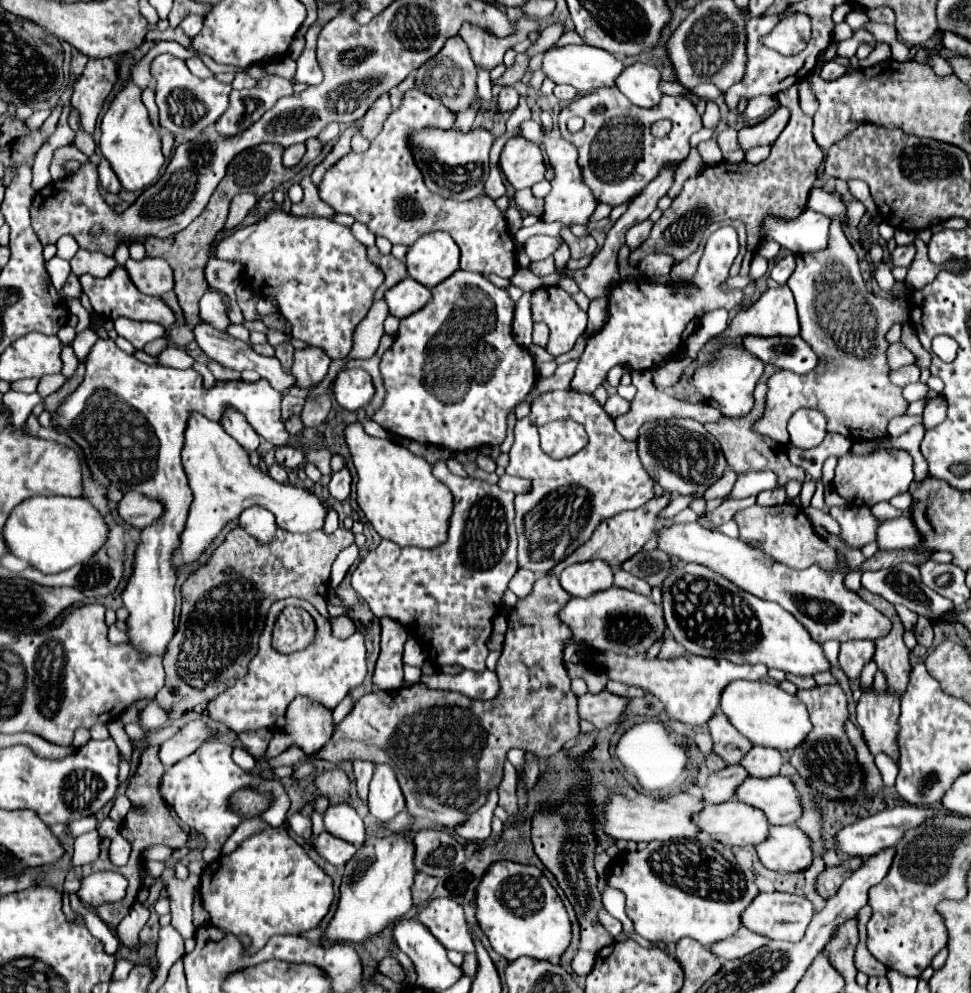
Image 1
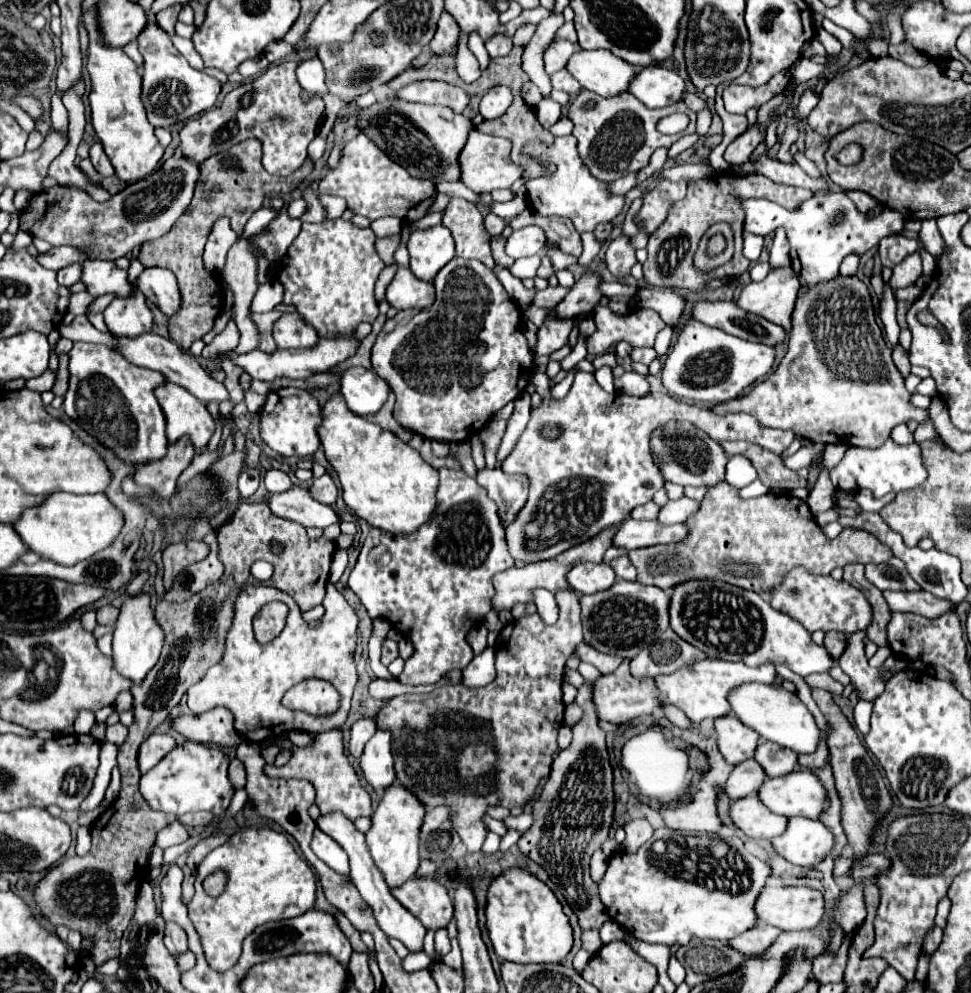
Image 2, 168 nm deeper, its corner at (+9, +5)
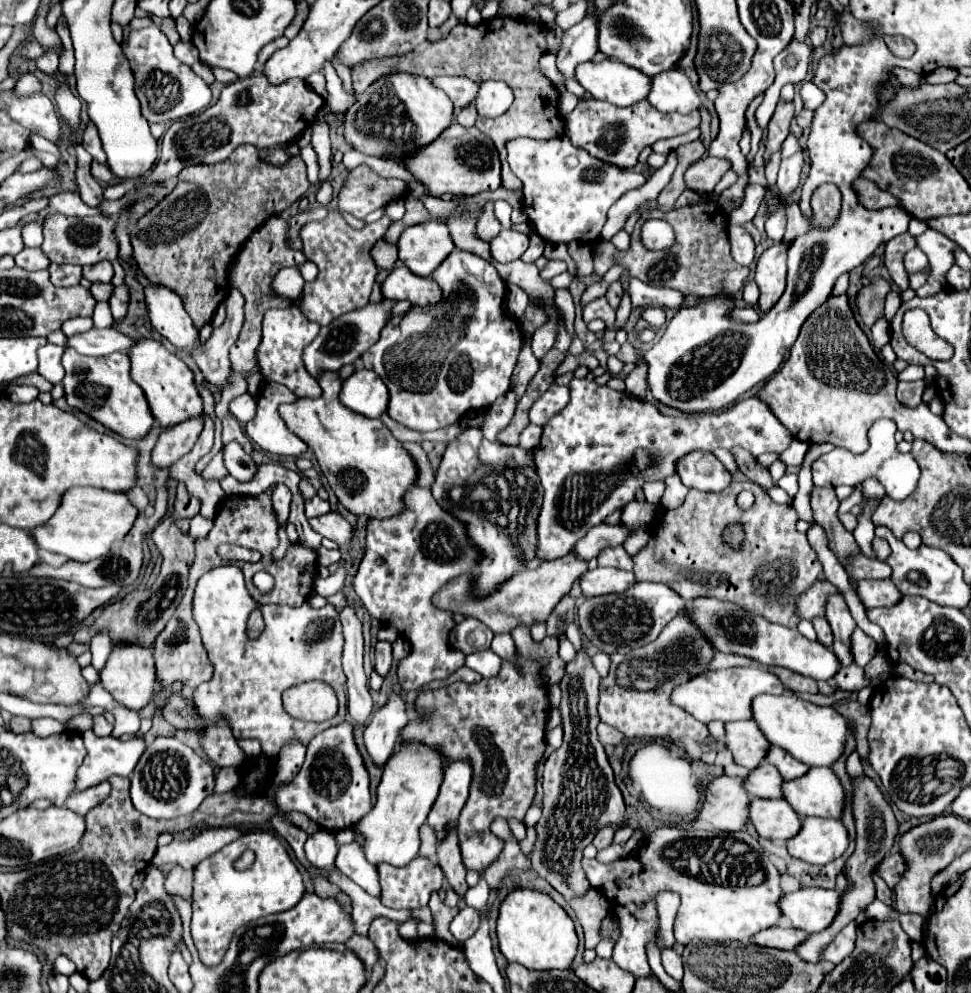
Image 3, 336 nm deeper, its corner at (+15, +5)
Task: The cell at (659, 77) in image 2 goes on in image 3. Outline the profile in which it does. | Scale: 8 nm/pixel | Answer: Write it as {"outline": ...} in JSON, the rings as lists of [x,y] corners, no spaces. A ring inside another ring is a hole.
{"outline":[[[664,71],[652,77],[652,91],[648,101],[658,111],[676,111],[676,113],[690,113],[702,107],[702,99],[690,79],[678,71]]]}

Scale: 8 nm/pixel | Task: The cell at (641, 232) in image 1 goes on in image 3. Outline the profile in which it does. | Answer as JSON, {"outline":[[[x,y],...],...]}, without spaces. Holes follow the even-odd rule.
{"outline":[[[620,281],[610,283],[610,287],[608,287],[608,291],[606,291],[606,299],[608,299],[608,303],[612,305],[612,309],[618,309],[618,305],[620,305],[620,301],[622,301],[622,295],[624,295],[624,289],[622,289]]]}

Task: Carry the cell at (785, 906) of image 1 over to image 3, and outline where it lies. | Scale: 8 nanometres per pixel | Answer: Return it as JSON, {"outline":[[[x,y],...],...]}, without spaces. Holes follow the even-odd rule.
{"outline":[[[804,887],[794,893],[786,893],[780,899],[782,915],[808,933],[824,931],[836,917],[840,905],[840,891],[822,887]]]}

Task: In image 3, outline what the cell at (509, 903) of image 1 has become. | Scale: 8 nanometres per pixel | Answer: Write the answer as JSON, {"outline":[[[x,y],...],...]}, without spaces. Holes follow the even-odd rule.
{"outline":[[[514,889],[508,893],[500,905],[498,917],[498,943],[504,957],[512,963],[520,963],[526,969],[550,971],[550,969],[570,969],[570,963],[578,951],[578,935],[574,931],[574,921],[568,913],[554,903],[546,893],[534,889]]]}

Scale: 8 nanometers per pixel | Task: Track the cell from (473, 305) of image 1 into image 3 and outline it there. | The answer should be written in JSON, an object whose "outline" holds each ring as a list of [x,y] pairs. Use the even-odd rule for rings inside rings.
{"outline":[[[454,249],[448,259],[436,267],[432,279],[436,279],[444,291],[444,305],[454,305],[454,309],[442,307],[440,317],[434,317],[432,327],[406,339],[398,331],[398,319],[392,319],[392,325],[384,329],[378,343],[374,343],[374,347],[362,355],[364,367],[376,371],[390,391],[388,415],[400,425],[416,431],[434,431],[452,425],[460,421],[470,409],[486,409],[498,397],[506,395],[510,391],[510,377],[522,347],[520,327],[504,311],[506,283],[492,263],[476,257],[476,273],[470,273],[466,265],[466,253]]]}

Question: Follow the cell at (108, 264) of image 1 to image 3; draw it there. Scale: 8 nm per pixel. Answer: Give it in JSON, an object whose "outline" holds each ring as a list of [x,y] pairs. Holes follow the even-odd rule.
{"outline":[[[26,247],[24,251],[20,251],[14,257],[14,263],[16,263],[16,267],[26,269],[26,271],[40,271],[40,269],[46,269],[50,261],[48,261],[48,257],[40,249]]]}

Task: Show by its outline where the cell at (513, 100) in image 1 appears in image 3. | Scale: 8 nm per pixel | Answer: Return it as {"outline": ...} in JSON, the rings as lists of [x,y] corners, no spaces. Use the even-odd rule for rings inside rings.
{"outline":[[[484,81],[476,95],[476,109],[482,117],[500,117],[512,105],[512,91],[506,83]]]}

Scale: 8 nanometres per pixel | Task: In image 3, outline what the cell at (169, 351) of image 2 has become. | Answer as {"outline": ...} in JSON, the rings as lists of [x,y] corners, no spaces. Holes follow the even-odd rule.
{"outline":[[[90,329],[80,335],[72,335],[66,341],[66,347],[76,349],[82,355],[102,357],[116,351],[128,351],[132,347],[132,339],[118,333],[116,329]]]}

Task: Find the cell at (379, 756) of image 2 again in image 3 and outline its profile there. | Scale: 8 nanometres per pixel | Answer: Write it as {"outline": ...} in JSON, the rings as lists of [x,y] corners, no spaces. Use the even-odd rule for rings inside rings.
{"outline":[[[392,693],[388,701],[374,713],[370,725],[364,731],[366,749],[376,765],[384,765],[396,749],[398,735],[406,727],[406,703],[398,693]]]}

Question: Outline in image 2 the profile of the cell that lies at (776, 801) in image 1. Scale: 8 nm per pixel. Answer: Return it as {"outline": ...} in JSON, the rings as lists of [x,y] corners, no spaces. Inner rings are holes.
{"outline":[[[792,771],[782,777],[768,777],[758,789],[758,799],[776,815],[818,819],[826,807],[826,791],[810,771]]]}

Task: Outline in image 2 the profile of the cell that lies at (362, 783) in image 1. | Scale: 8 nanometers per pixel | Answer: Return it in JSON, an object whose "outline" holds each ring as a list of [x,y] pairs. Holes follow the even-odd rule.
{"outline":[[[362,717],[360,721],[356,721],[352,725],[352,733],[350,733],[350,743],[348,743],[348,749],[350,749],[350,755],[354,759],[360,759],[362,751],[364,751],[364,745],[368,743],[368,739],[376,733],[376,727],[374,727],[374,719],[372,717]]]}

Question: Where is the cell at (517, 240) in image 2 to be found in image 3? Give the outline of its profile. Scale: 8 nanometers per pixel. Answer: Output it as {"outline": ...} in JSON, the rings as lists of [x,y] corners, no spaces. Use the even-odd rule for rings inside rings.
{"outline":[[[500,231],[490,241],[490,255],[498,263],[510,263],[522,257],[522,253],[528,249],[528,235],[518,231]]]}

